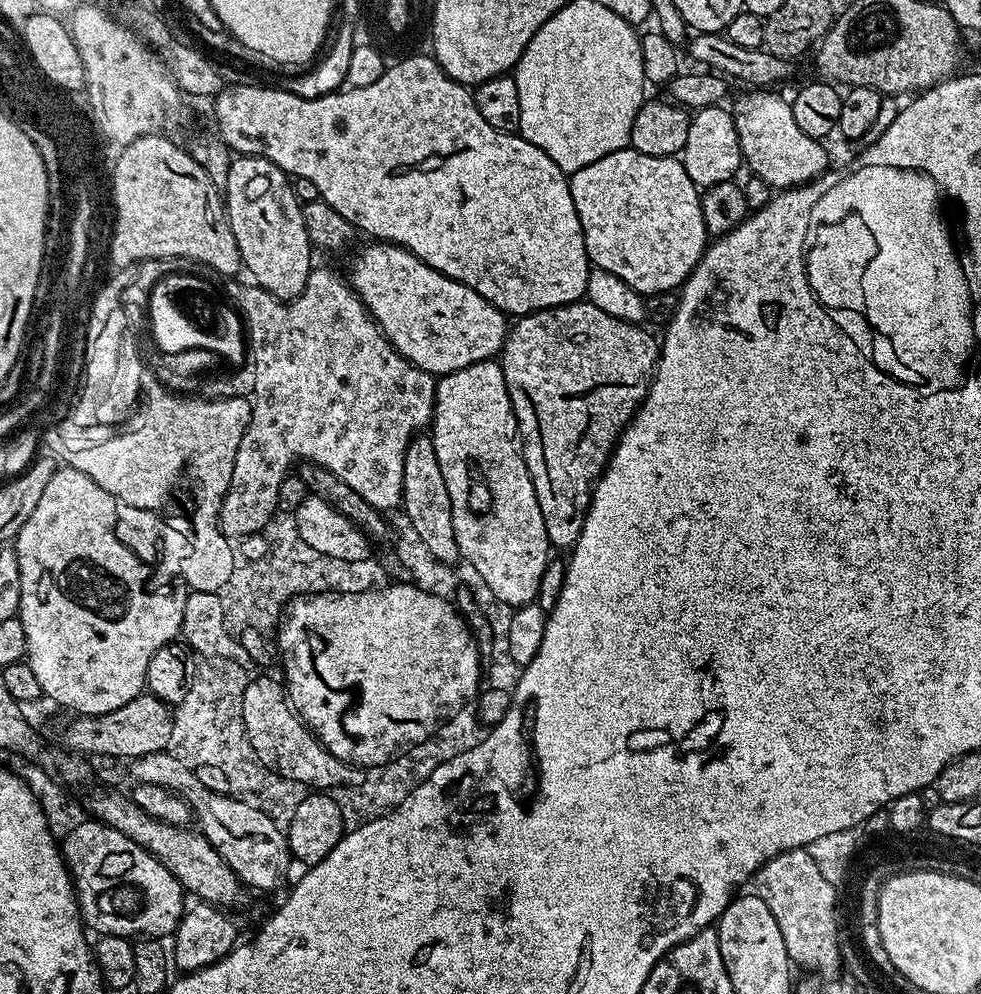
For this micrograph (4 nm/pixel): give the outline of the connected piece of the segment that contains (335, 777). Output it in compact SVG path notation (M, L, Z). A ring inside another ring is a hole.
M260 676L257 680L247 681L242 694L242 722L261 765L284 778L294 778L294 782L304 780L309 790L316 784L348 784L348 780L360 780L360 776L352 772L352 764L334 758L334 754L317 740L312 729L289 704L285 685L276 680Z

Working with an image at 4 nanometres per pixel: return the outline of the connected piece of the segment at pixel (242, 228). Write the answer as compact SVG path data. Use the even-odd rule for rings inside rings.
M237 155L222 186L222 199L228 214L228 225L230 230L234 230L234 242L238 244L243 269L250 272L249 277L257 287L265 289L276 300L286 302L296 298L305 289L306 279L313 270L314 248L306 232L305 209L292 188L288 173L274 166L274 162L265 156Z

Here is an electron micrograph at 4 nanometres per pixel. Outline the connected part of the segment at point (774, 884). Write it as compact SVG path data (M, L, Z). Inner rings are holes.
M795 848L778 854L764 863L754 877L754 895L770 906L770 914L782 930L782 942L786 942L788 957L793 965L817 972L820 976L835 977L836 933L832 917L832 890L826 883L826 874L811 857L808 848Z

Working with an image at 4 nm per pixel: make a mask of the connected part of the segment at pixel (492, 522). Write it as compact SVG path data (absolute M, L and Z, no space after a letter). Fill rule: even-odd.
M495 359L474 362L437 379L430 437L446 480L460 555L468 559L467 567L482 574L486 586L490 586L499 600L513 606L535 601L542 570L546 570L550 559L546 526L542 522L542 510L538 510L538 494L534 494L534 482L518 447L517 436L506 378Z

